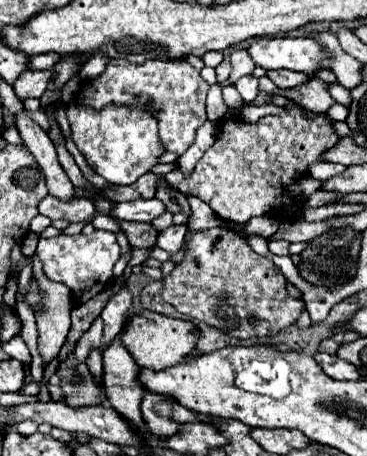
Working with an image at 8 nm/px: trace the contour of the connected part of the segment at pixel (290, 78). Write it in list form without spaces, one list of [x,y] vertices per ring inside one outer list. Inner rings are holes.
[[[288,69],[268,71],[266,75],[270,77],[270,81],[272,81],[276,87],[282,87],[282,89],[290,89],[290,87],[302,85],[302,83],[306,83],[306,81],[310,79],[310,77],[304,75],[304,73],[296,73],[296,71],[288,71]]]

